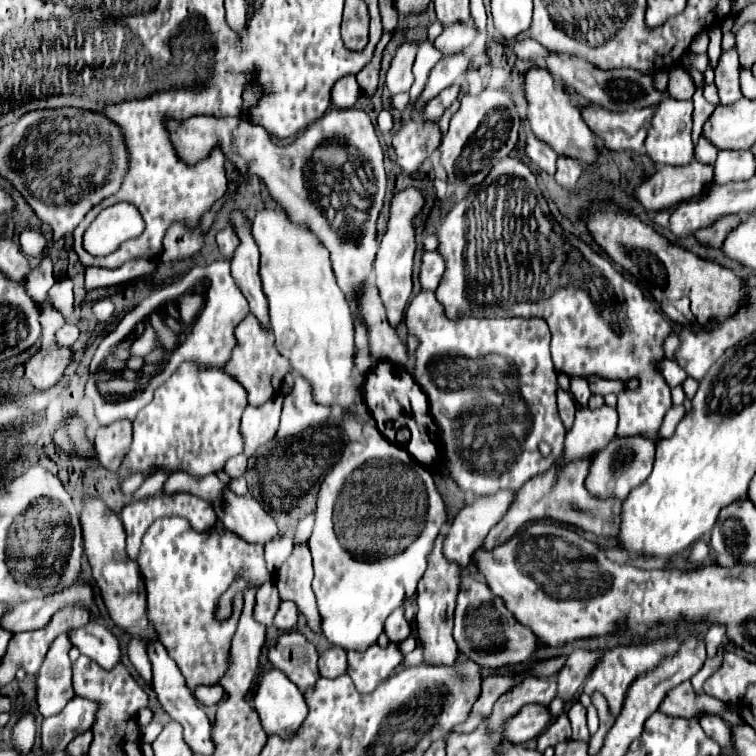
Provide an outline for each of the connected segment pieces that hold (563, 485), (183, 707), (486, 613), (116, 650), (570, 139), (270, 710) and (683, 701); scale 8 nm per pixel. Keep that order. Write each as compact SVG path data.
M592 458L572 460L570 464L564 464L560 470L552 466L548 472L540 474L538 478L534 476L532 480L528 480L518 490L518 496L516 496L514 504L510 504L506 516L502 516L502 520L490 530L490 536L486 536L484 548L490 550L498 544L504 544L514 534L518 534L528 522L546 520L546 518L564 522L564 524L572 524L572 526L592 532L596 536L616 538L618 526L620 526L620 514L622 514L622 500L598 500L596 496L590 496L590 492L584 486L586 472L590 470L590 460Z
M144 642L146 644L146 652L150 656L150 664L152 664L152 688L162 704L162 708L168 712L168 716L176 722L182 724L184 728L184 740L186 744L190 744L190 748L194 752L206 752L210 754L212 752L212 740L210 740L210 720L208 716L204 714L204 710L198 706L192 690L186 686L184 682L184 676L180 674L176 662L168 656L166 648L160 644L160 642Z
M462 572L460 592L454 612L454 640L462 658L470 658L482 668L500 668L506 664L520 664L532 660L536 648L536 636L508 612L500 598L496 598L488 586L474 578L470 572Z
M90 621L87 625L70 631L69 638L72 645L80 650L80 654L98 662L104 670L112 670L120 660L120 646L118 646L116 636L112 636L110 631L101 624Z
M532 66L524 78L524 90L526 90L526 102L528 102L528 122L532 132L540 140L550 144L550 148L554 148L560 156L572 156L588 164L594 164L596 162L594 134L588 128L588 124L582 120L580 108L572 104L572 98L566 86L558 84L546 68Z
M274 668L262 672L254 688L254 708L264 730L280 736L292 736L308 714L300 688Z
M682 682L680 686L672 688L662 700L660 712L680 718L698 718L702 712L718 712L718 716L722 716L722 720L728 724L744 724L738 716L738 708L730 708L704 692L696 692L690 682Z

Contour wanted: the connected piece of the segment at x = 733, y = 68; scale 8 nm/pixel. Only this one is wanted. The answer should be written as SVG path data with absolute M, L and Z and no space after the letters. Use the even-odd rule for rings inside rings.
M736 46L730 50L724 50L718 66L714 68L714 84L718 88L720 104L734 104L736 100L742 98L740 94L740 84L738 84L738 52Z

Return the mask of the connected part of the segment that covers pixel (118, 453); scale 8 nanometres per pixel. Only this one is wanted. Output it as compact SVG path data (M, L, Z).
M118 420L116 424L98 428L94 438L94 448L98 454L100 466L116 472L118 464L122 464L122 456L130 452L130 436L132 436L130 420Z

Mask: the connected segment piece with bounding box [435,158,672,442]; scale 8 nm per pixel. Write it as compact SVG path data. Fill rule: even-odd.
M516 158L500 160L480 184L480 192L472 200L458 202L448 212L438 238L438 250L446 260L446 274L435 296L450 320L476 318L478 310L494 310L494 314L502 316L510 312L520 318L544 318L552 332L550 348L558 374L570 378L638 378L636 389L617 397L617 435L627 437L644 432L650 440L658 442L656 432L672 402L668 384L652 364L664 358L662 342L672 330L670 320L654 308L654 302L638 286L626 282L606 258L560 228L542 198L536 176L524 162ZM484 282L494 290L488 294L494 306L478 308L476 286L484 286Z

